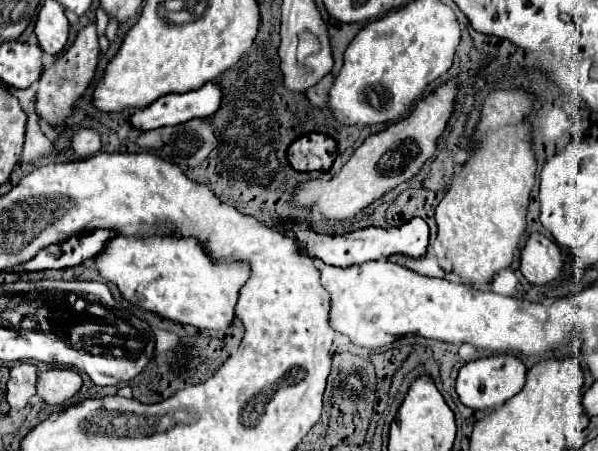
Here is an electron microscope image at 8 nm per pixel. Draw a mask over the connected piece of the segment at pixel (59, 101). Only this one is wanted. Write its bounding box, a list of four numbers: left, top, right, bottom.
[35,24,99,128]

